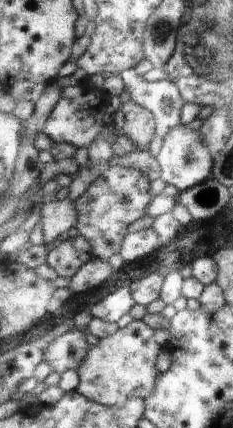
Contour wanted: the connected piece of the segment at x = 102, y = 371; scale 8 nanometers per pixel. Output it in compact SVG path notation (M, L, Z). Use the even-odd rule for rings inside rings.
M134 321L132 325L124 324L124 329L119 329L116 335L102 339L88 355L82 373L80 391L86 397L96 399L104 405L122 405L130 399L148 399L156 391L156 383L160 379L158 371L158 355L162 347L156 341L156 331L146 325L144 321Z

